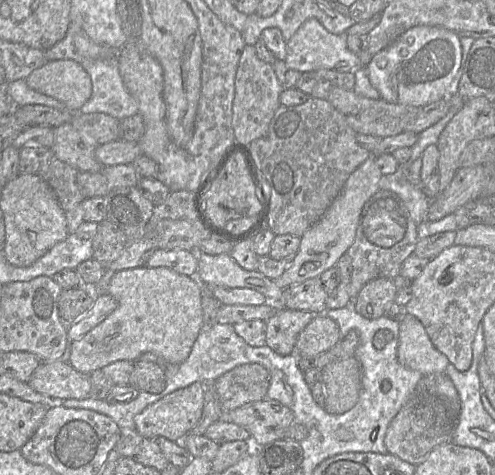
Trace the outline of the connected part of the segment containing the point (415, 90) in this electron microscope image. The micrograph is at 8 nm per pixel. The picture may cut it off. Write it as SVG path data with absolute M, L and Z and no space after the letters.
M415 26L372 57L367 66L368 77L381 99L423 107L448 96L461 59L462 48L458 34L438 26Z

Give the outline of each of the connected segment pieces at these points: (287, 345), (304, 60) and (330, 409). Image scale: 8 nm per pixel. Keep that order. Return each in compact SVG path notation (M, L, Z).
M278 308L275 314L265 321L266 346L279 355L294 354L299 334L315 315L308 311Z
M310 18L287 41L284 63L289 69L301 73L323 68L339 72L350 72L360 66L360 59L358 55L348 49L345 35L332 34L316 18Z
M356 357L333 361L321 369L325 387L323 408L329 414L343 414L359 400L362 367Z

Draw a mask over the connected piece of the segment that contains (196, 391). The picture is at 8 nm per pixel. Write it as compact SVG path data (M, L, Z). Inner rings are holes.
M195 382L178 389L150 404L134 417L135 431L148 439L165 437L171 441L182 441L199 422L204 407L205 384Z

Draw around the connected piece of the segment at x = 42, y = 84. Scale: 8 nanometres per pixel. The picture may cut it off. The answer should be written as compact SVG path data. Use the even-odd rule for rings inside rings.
M74 60L46 62L25 80L31 89L61 101L72 112L79 112L92 94L88 73Z

